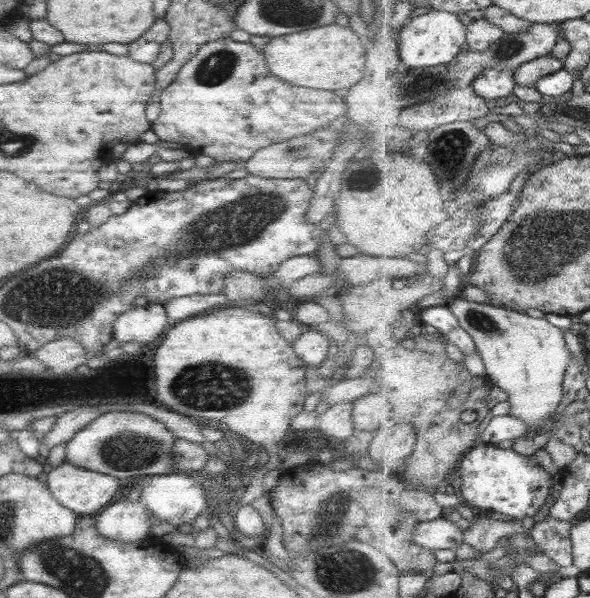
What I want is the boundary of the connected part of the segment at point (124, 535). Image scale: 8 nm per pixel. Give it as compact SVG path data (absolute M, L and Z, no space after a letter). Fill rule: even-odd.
M112 501L94 518L97 533L111 541L134 543L147 538L156 522L145 511L142 503Z

